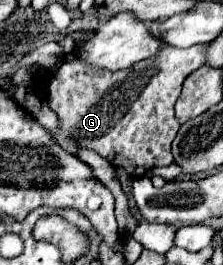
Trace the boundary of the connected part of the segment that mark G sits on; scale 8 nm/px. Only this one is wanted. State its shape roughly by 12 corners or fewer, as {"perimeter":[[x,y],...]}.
{"perimeter":[[205,45],[123,71],[63,63],[47,105],[69,155],[129,177],[173,163],[173,105]]}

